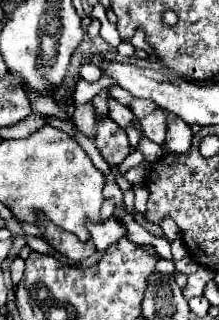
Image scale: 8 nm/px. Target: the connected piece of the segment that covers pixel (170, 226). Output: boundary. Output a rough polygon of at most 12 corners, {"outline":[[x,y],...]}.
{"outline":[[164,220],[164,238],[172,244],[180,230],[172,220]]}

